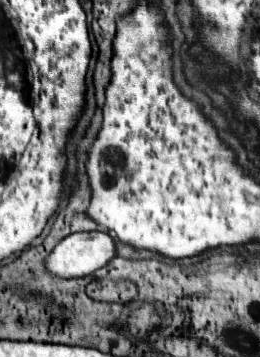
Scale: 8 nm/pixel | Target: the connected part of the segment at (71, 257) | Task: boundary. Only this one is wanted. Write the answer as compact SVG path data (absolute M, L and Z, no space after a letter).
M76 232L66 236L46 258L46 268L60 278L90 276L116 258L116 244L108 232Z

